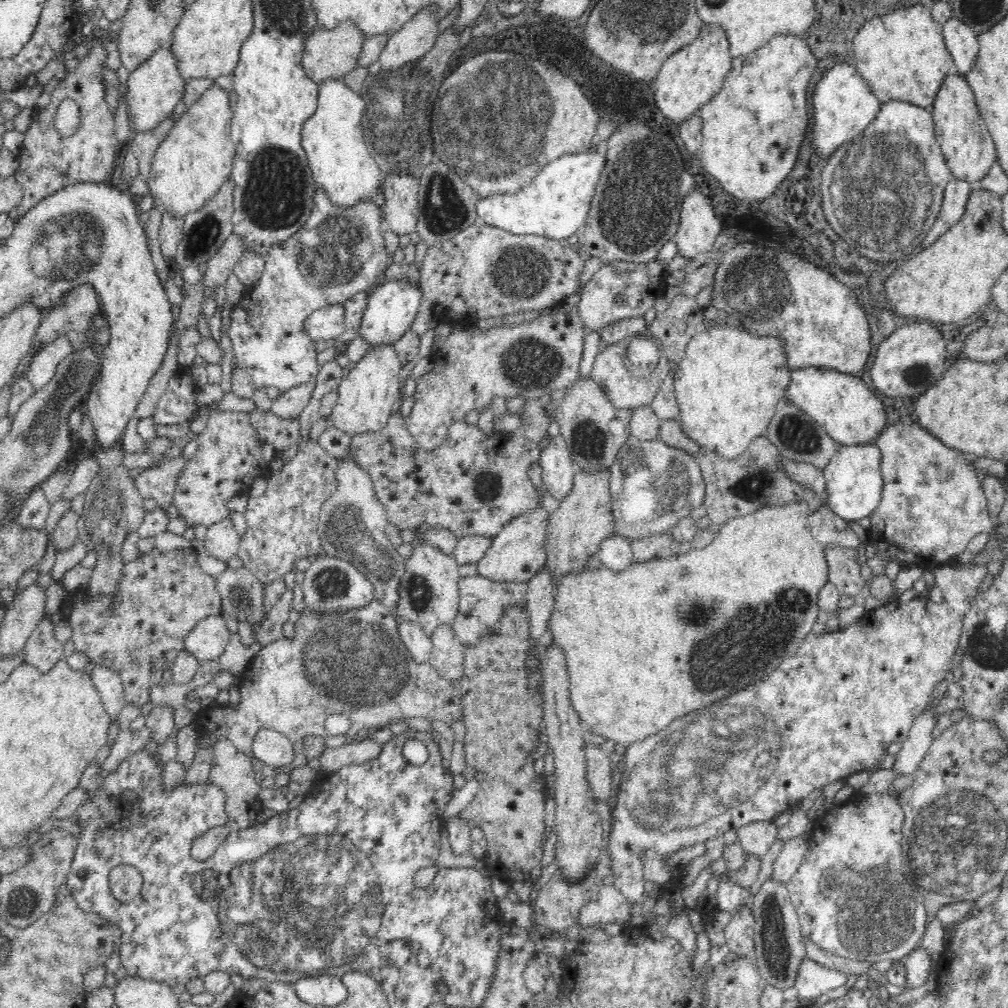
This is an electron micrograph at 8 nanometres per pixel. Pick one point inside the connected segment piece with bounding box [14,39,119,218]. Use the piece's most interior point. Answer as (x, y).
(48, 161)

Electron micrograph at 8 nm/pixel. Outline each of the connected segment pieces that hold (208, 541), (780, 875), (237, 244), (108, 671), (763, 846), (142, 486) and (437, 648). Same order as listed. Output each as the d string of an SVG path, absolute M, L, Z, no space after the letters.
M224 518L207 527L203 543L210 556L228 564L230 559L238 555L240 541L241 536L230 519Z
M805 835L792 837L784 842L773 864L774 880L786 886L798 872L808 847L809 843Z
M232 232L207 263L207 270L201 279L204 282L204 287L216 289L225 286L229 276L235 270L235 265L244 255L244 250L242 239Z
M96 666L91 671L91 679L100 693L109 719L116 720L125 704L121 674L112 668Z
M772 822L751 823L737 830L737 842L753 857L761 859L776 840L777 828Z
M181 453L157 467L148 470L144 468L143 472L133 479L139 495L143 499L153 498L158 506L166 511L166 507L173 502L178 479L187 460Z
M441 625L432 632L431 650L428 662L438 674L449 681L460 679L464 672L464 648L453 631L453 627Z

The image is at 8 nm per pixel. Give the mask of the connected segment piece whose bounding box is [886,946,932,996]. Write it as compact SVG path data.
M922 946L913 949L908 956L903 958L902 962L906 967L906 982L904 982L903 987L888 983L886 987L890 996L897 996L908 988L922 986L928 978L928 973L932 970L930 952Z

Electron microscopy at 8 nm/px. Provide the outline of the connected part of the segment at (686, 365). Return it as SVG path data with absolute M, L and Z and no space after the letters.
M728 323L706 328L692 336L686 344L684 355L677 363L673 378L683 433L699 446L712 449L720 457L733 460L742 456L752 440L766 434L778 404L787 394L790 371L784 339L780 337L752 336L742 326L730 326Z

